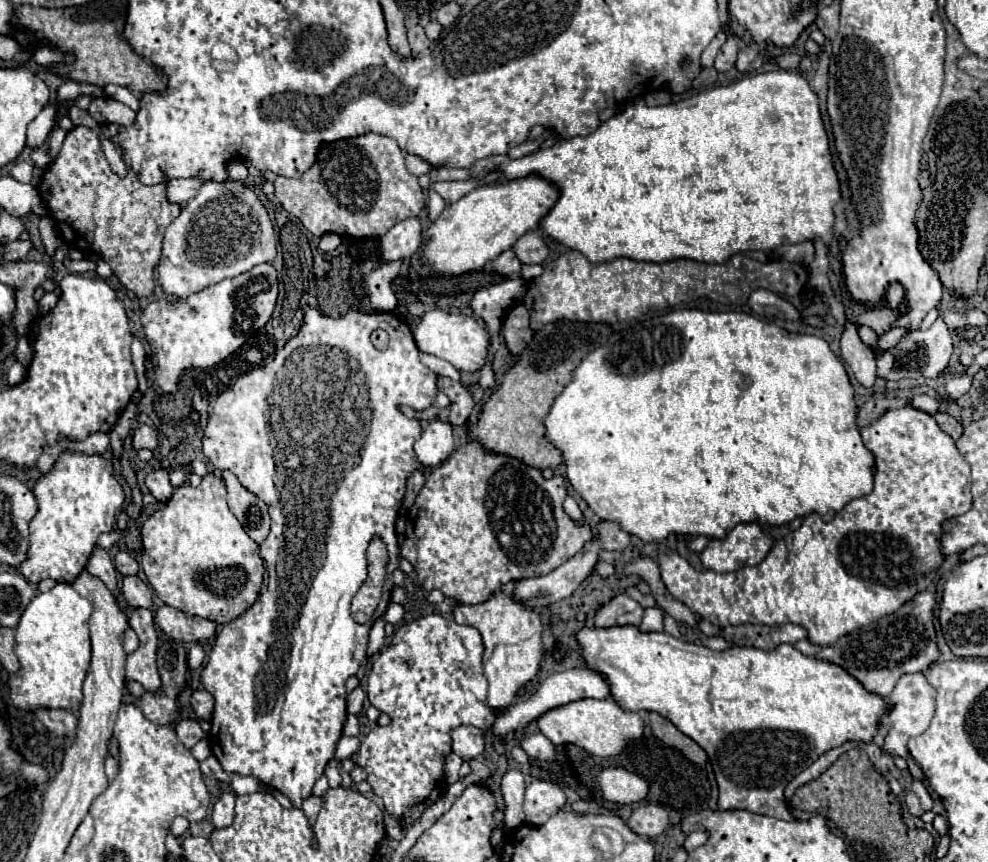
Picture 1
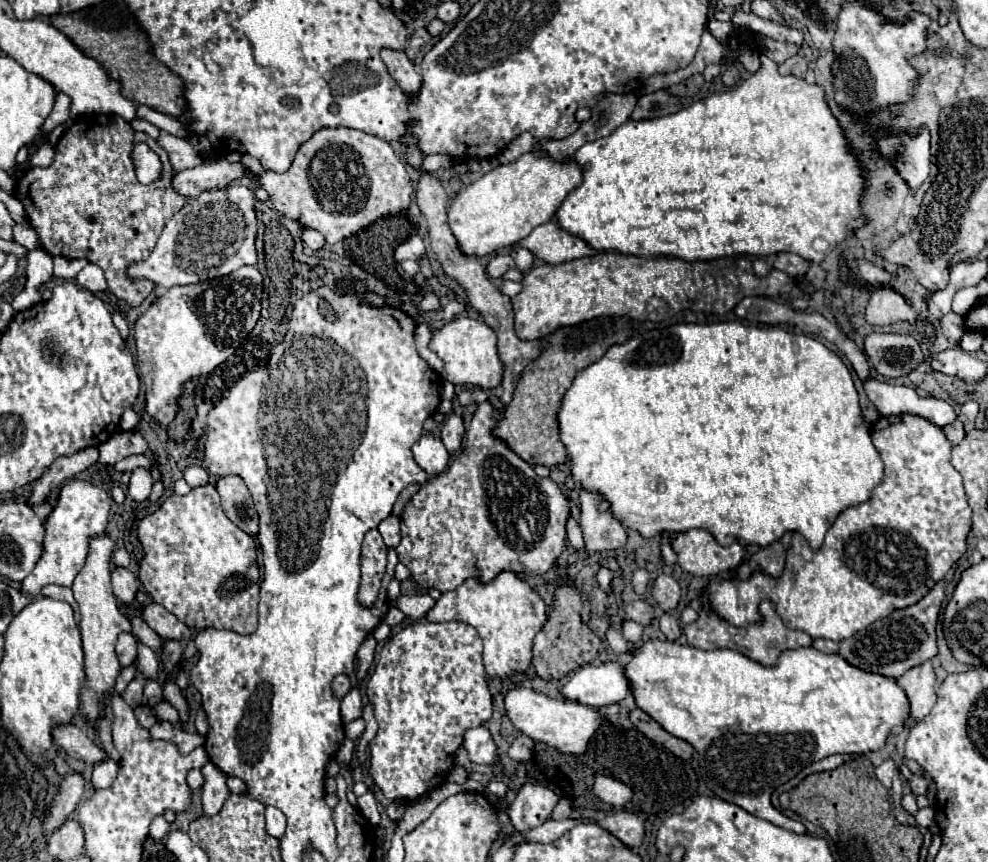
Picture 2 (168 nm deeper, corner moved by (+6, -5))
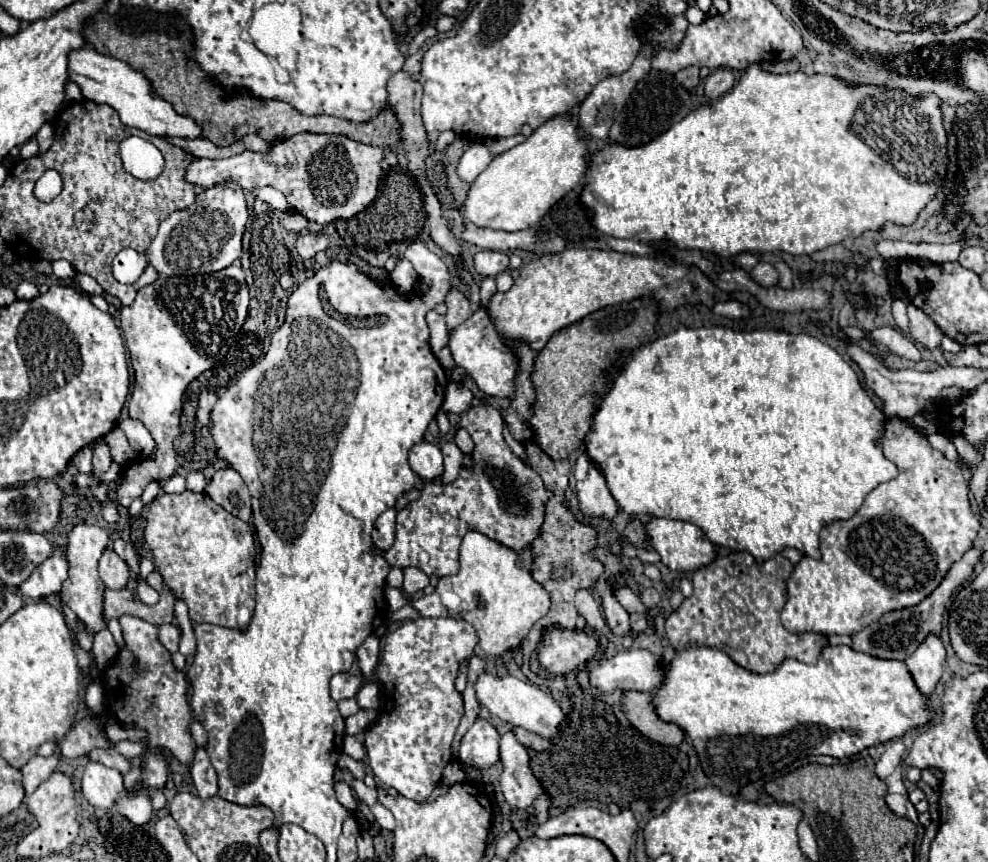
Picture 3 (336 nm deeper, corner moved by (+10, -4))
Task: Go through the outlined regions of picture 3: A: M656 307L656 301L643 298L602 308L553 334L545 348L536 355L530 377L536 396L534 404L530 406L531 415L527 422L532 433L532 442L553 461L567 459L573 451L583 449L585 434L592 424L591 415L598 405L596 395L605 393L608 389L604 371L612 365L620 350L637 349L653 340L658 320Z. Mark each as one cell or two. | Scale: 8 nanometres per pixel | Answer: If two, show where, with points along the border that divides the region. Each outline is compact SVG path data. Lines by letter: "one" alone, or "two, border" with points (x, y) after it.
A: one

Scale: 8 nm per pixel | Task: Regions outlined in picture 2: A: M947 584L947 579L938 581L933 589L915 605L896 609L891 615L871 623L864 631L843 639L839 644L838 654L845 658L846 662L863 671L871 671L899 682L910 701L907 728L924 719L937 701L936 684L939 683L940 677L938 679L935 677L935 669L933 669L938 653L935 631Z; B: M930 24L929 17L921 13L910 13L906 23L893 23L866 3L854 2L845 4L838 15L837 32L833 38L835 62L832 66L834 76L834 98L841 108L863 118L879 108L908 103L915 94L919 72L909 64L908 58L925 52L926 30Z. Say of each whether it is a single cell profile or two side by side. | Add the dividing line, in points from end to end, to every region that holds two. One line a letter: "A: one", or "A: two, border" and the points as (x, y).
A: two, border (934, 660), (929, 658), (926, 661), (911, 666), (896, 679)
B: one

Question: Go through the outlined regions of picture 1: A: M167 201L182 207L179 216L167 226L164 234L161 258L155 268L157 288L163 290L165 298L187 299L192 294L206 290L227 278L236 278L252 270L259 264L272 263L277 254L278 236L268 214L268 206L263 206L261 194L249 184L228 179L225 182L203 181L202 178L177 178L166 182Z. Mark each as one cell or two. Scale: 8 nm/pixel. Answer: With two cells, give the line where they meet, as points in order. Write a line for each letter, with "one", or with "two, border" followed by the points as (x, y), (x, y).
A: two, border (204, 181), (198, 192), (181, 206)

